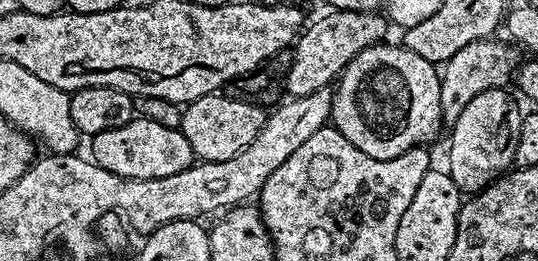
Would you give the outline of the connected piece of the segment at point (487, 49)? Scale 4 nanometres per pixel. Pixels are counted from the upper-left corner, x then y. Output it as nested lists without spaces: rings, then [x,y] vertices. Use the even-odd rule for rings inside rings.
[[[493,37],[474,41],[466,45],[466,49],[458,49],[458,53],[443,64],[440,71],[440,118],[445,124],[456,123],[458,117],[462,117],[462,109],[466,109],[466,105],[470,105],[478,93],[504,89],[509,86],[507,83],[513,82],[522,62],[521,52],[511,42],[499,43],[498,40]]]

